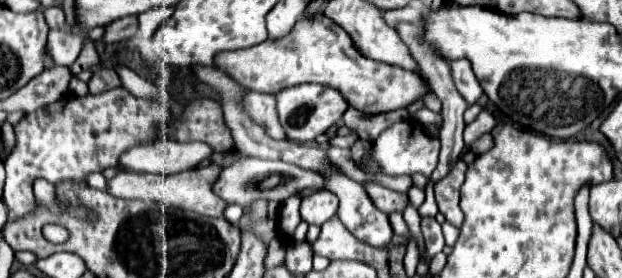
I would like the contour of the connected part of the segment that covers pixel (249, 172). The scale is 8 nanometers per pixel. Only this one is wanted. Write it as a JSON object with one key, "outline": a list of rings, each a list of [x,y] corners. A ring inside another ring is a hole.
{"outline":[[[240,158],[228,168],[220,172],[216,182],[212,184],[212,192],[226,200],[228,204],[240,204],[246,210],[254,200],[286,200],[288,196],[302,192],[306,188],[324,188],[324,180],[316,172],[302,170],[296,164],[288,162],[268,162],[268,160],[258,160],[258,158]]]}

